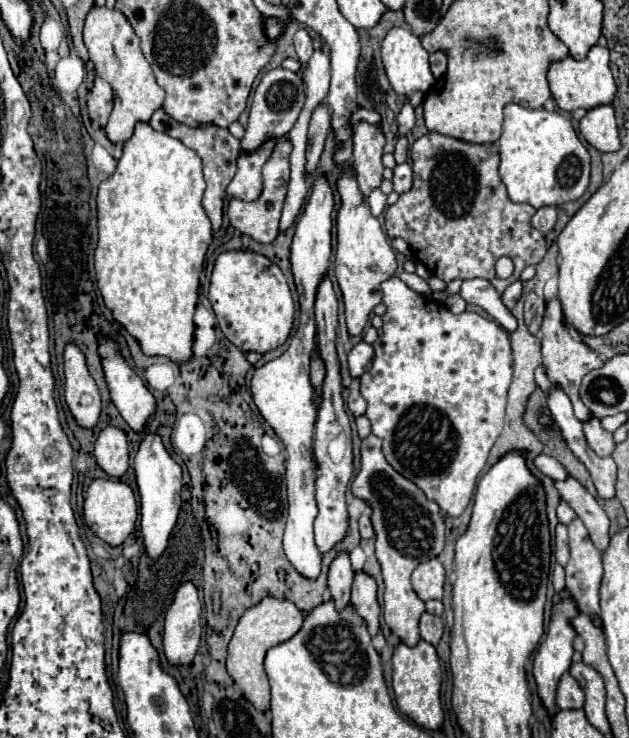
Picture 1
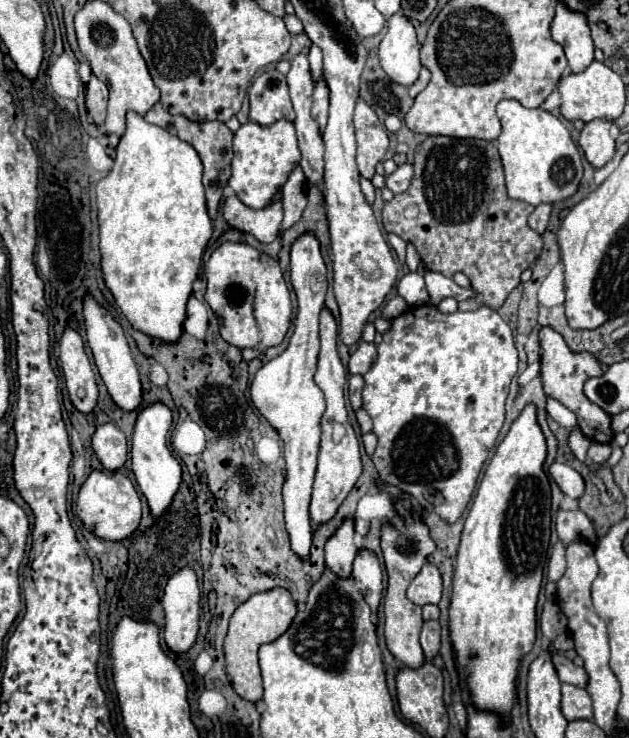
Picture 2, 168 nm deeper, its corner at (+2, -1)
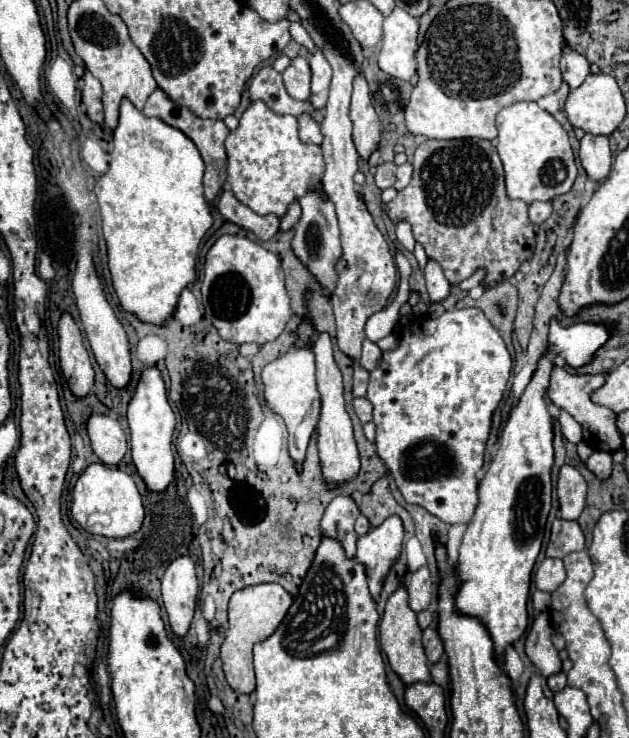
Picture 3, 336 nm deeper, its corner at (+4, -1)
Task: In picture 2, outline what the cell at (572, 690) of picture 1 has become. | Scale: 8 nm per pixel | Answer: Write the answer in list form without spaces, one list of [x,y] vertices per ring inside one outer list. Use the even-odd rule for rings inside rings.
[[[562,683],[562,715],[568,721],[592,719],[592,699],[586,689]]]

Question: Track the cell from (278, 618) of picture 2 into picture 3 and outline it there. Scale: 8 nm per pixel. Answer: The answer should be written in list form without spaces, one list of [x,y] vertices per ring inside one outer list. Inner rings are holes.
[[[278,583],[250,585],[250,587],[244,587],[232,595],[230,609],[228,609],[230,627],[228,627],[228,635],[222,643],[222,663],[224,663],[226,681],[236,693],[250,695],[256,689],[256,677],[254,677],[254,665],[252,665],[252,647],[254,647],[254,643],[268,639],[278,629],[278,625],[282,623],[290,605],[292,605],[290,593]]]

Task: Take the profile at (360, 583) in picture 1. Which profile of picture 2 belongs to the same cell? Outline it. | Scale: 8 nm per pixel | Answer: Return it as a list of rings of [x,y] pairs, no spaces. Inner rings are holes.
[[[360,549],[356,559],[354,559],[354,569],[352,569],[352,577],[358,581],[360,585],[360,593],[364,595],[366,603],[370,605],[372,611],[378,609],[380,599],[382,599],[382,569],[380,569],[380,561],[376,557],[374,551],[368,549]]]

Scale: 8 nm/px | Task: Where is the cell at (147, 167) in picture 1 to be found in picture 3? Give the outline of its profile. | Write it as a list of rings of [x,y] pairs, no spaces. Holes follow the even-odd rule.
[[[128,99],[120,105],[120,123],[112,137],[110,157],[108,173],[96,181],[96,197],[108,247],[112,285],[124,311],[136,315],[142,323],[162,327],[174,315],[182,289],[196,277],[200,241],[213,224],[202,191],[204,161],[196,145],[180,129],[156,117],[144,117]]]

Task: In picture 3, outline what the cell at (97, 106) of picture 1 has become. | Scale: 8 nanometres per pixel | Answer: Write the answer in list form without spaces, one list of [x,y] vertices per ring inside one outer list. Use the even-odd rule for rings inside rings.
[[[86,71],[86,75],[82,77],[82,103],[86,107],[88,117],[94,123],[102,123],[104,121],[104,113],[102,113],[102,85],[100,81]]]

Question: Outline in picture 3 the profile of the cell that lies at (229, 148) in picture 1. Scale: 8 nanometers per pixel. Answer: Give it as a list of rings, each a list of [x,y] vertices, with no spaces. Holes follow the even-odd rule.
[[[156,89],[156,91],[148,97],[148,101],[146,101],[142,113],[144,113],[146,117],[158,117],[158,119],[162,119],[164,123],[168,123],[170,127],[180,129],[184,135],[188,135],[188,137],[194,141],[194,145],[198,147],[198,151],[200,151],[200,155],[202,155],[202,159],[204,159],[204,163],[206,163],[206,173],[204,173],[204,197],[206,197],[206,201],[210,203],[210,201],[220,193],[220,189],[222,189],[222,185],[224,185],[224,181],[226,181],[226,149],[224,149],[224,139],[226,139],[226,135],[228,135],[230,131],[228,131],[228,127],[224,125],[224,121],[198,119],[198,117],[192,115],[186,107],[180,107],[180,105],[172,103],[160,89]]]

